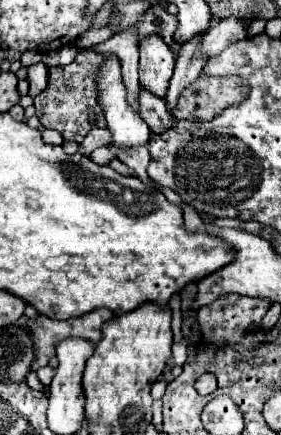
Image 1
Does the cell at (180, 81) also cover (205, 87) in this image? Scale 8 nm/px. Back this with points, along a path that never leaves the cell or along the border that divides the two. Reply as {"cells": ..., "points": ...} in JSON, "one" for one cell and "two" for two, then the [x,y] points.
{"cells":"two","points":[[171,113],[178,105],[178,100],[186,91],[186,88],[195,83],[198,76],[202,74]]}

